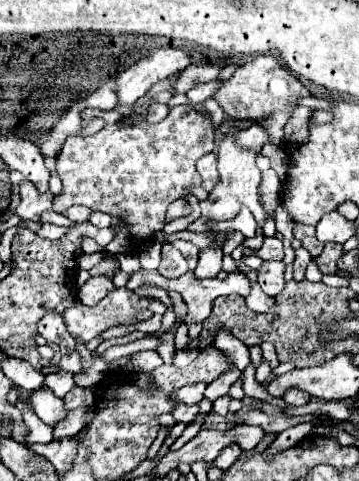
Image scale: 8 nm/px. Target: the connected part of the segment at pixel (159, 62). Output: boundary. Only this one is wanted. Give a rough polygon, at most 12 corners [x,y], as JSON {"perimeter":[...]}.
{"perimeter":[[159,48],[117,78],[119,104],[133,104],[153,84],[185,70],[191,58]]}

